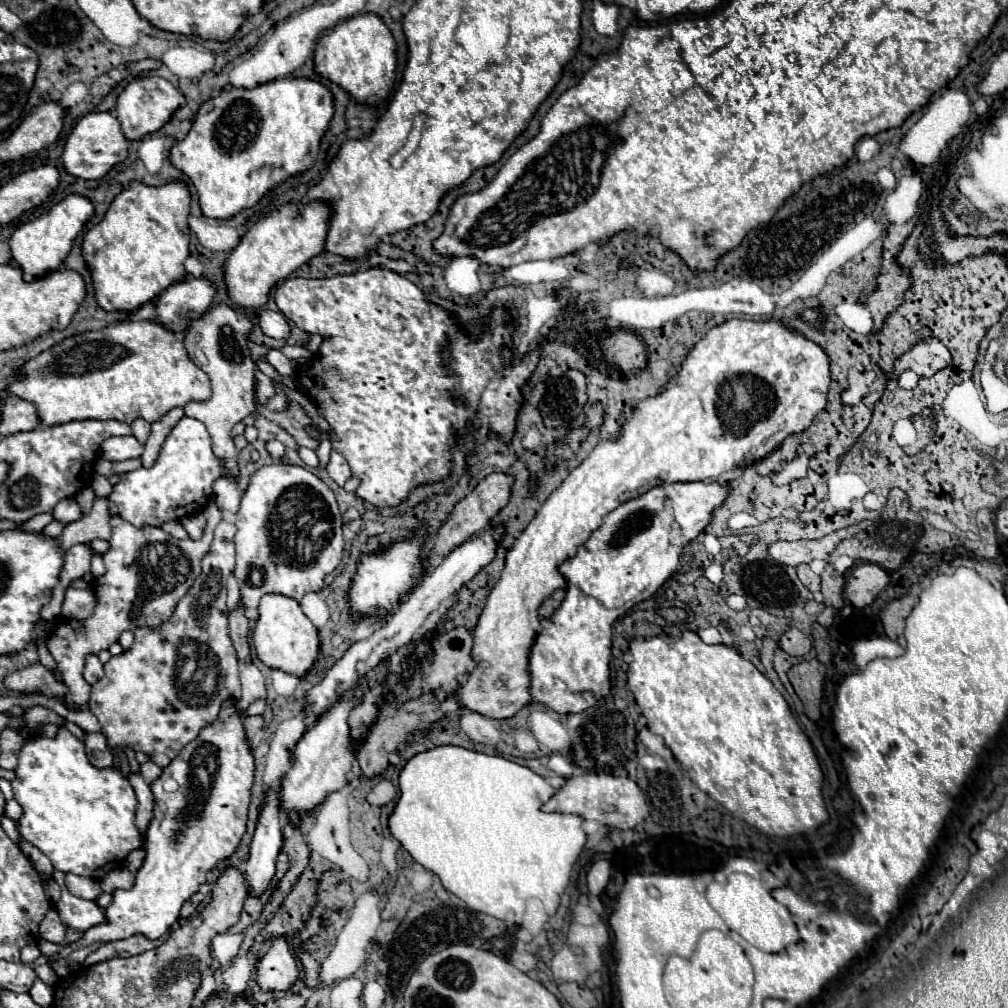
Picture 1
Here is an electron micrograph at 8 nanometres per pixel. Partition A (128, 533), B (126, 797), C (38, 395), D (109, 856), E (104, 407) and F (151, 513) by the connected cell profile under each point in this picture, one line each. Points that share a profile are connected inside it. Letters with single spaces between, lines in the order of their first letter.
A
B D
C E
F

